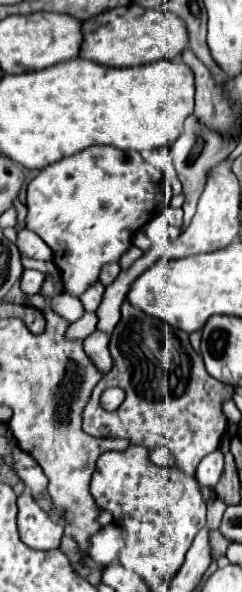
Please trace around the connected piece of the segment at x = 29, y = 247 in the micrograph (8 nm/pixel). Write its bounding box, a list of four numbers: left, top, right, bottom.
[16,229,52,261]

